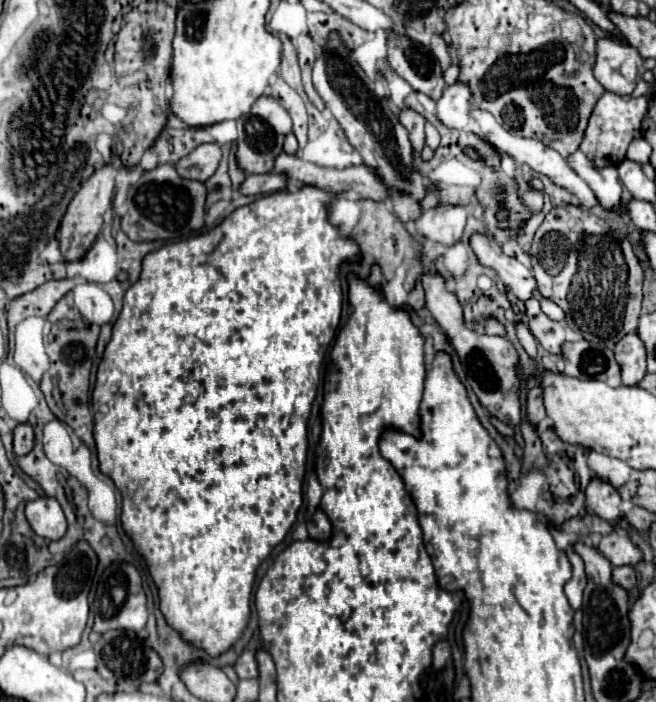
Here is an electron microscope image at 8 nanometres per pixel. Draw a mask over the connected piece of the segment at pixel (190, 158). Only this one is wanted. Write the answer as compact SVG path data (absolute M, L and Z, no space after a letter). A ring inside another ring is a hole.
M201 144L191 154L187 154L177 162L177 172L183 178L205 182L217 170L217 164L221 162L221 158L223 158L223 152L219 144Z

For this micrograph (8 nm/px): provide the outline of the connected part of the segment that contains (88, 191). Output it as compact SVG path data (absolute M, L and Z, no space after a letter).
M109 162L103 164L103 168L97 168L87 182L81 184L79 192L73 196L73 200L69 202L69 208L61 220L59 226L59 244L61 244L61 254L67 262L71 260L79 260L87 248L93 244L93 240L97 238L101 226L103 226L103 216L105 212L111 208L113 204L113 194L115 194L115 176L117 176L117 168Z

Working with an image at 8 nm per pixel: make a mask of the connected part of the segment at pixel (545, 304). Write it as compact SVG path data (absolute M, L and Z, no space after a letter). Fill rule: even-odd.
M541 298L541 310L543 310L551 320L557 320L557 322L563 322L563 320L565 320L563 310L561 310L557 304L553 304L551 300L547 300L547 298Z

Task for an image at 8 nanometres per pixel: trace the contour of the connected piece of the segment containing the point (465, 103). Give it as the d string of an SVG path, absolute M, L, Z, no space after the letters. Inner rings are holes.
M455 82L453 86L445 88L441 98L437 100L437 108L435 108L439 122L447 128L457 128L457 130L467 128L471 122L469 98L471 98L471 92L461 82Z

